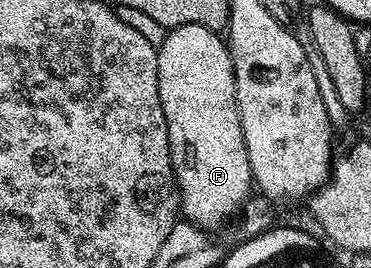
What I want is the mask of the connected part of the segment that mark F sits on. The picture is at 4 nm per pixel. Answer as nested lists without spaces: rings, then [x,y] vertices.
[[[180,25],[167,30],[164,41],[157,44],[158,48],[158,84],[160,85],[160,105],[164,109],[164,117],[168,125],[168,137],[170,138],[170,156],[172,157],[172,169],[174,170],[174,182],[180,211],[189,222],[203,229],[215,229],[221,223],[229,224],[241,212],[247,199],[252,195],[252,176],[250,174],[250,162],[248,161],[248,149],[244,145],[244,133],[238,116],[238,102],[236,101],[236,85],[234,84],[234,66],[230,56],[229,46],[219,32],[208,29],[204,25]]]

